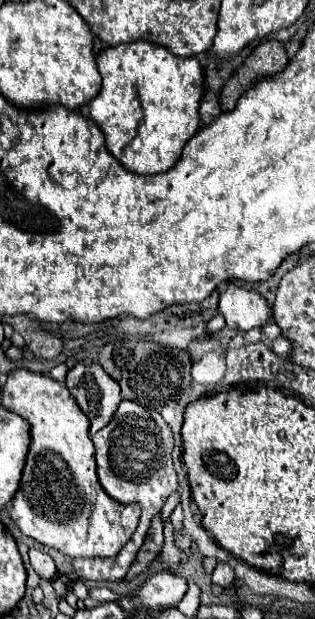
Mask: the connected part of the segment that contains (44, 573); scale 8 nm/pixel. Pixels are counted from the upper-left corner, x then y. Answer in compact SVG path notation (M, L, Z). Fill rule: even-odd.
M29 550L29 558L31 558L31 566L35 568L35 572L45 578L45 580L53 580L57 576L55 570L55 562L47 552L41 550Z

